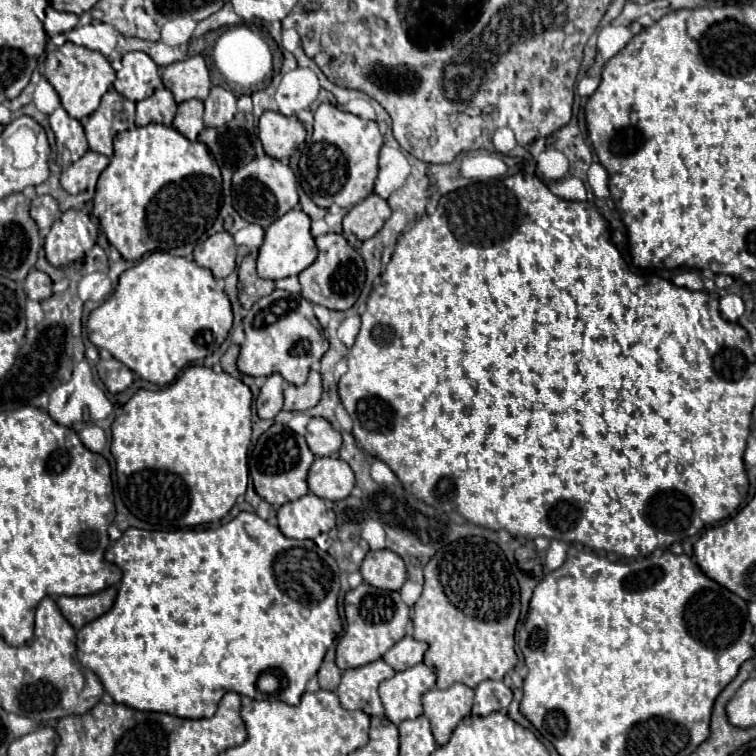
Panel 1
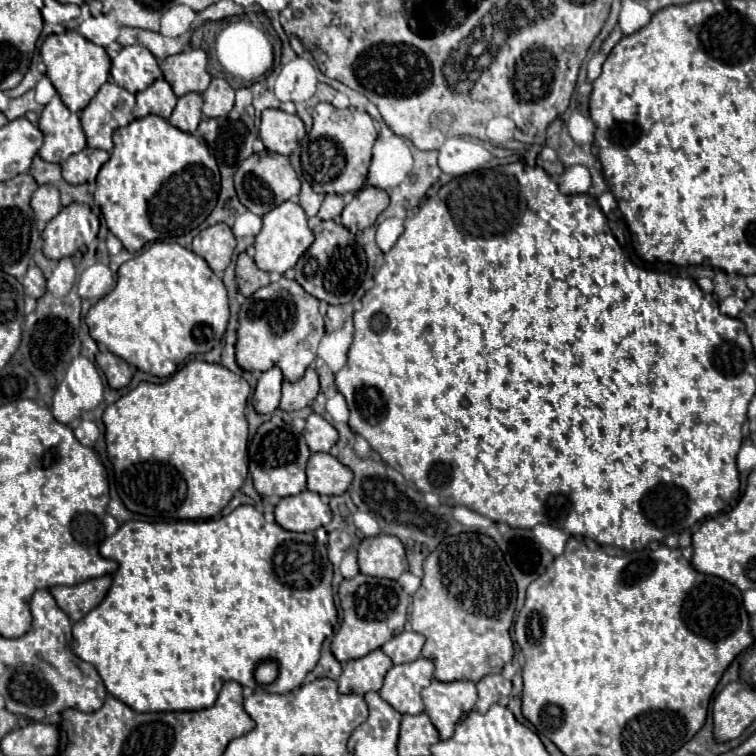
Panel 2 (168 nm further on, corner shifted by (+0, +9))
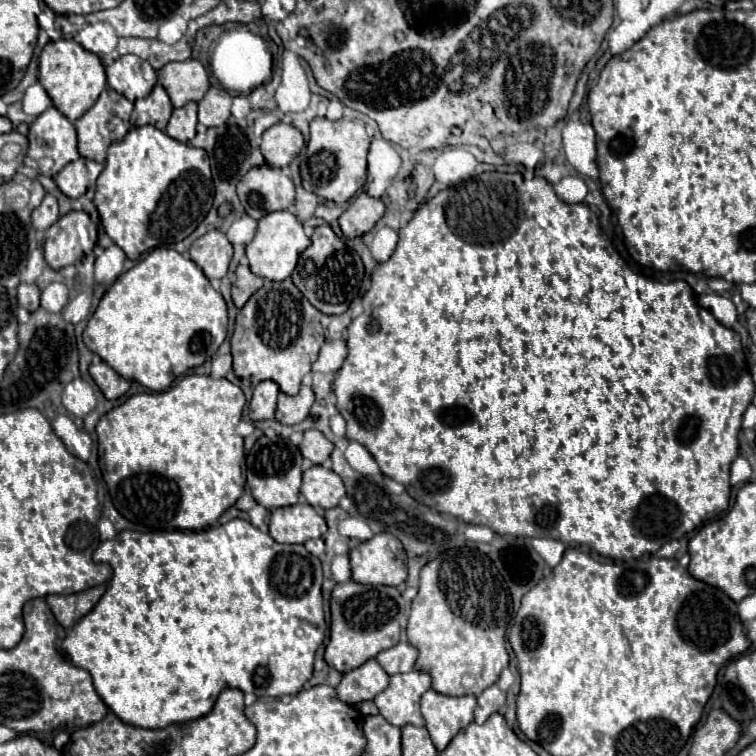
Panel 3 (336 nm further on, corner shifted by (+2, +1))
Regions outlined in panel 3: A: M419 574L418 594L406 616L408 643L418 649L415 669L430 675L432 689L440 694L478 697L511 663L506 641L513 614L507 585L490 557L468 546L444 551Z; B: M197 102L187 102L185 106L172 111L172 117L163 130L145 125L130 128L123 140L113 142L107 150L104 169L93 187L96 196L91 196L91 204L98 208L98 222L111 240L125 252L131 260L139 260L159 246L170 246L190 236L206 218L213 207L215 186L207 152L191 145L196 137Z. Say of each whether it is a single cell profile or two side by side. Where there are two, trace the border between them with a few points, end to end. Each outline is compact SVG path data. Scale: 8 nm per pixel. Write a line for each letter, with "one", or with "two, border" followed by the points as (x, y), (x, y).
A: one
B: two, border (165, 130), (171, 137), (189, 144)

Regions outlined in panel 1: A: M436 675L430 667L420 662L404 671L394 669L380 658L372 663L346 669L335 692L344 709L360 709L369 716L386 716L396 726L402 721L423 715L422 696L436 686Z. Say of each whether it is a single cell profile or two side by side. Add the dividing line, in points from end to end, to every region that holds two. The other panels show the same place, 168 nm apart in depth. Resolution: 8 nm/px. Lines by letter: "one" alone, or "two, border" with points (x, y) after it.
A: two, border (395, 672), (378, 686), (378, 696), (385, 715)

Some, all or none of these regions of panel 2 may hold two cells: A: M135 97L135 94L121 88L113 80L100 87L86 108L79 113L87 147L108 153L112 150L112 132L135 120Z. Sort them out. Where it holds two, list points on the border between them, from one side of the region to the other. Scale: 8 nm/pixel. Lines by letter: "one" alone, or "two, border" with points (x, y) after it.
A: one

